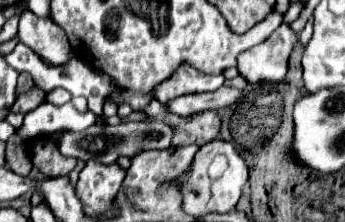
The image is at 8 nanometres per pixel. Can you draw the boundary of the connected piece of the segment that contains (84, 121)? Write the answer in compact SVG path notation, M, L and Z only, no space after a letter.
M41 103L35 111L24 116L19 135L31 139L57 131L84 131L96 121L97 117L91 111L79 113L71 103L65 103L61 107L51 103Z

